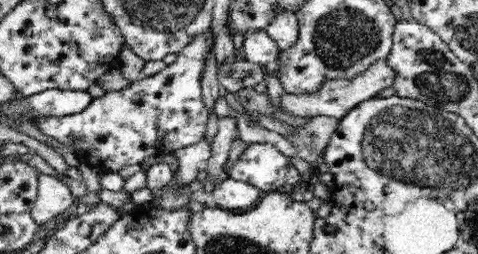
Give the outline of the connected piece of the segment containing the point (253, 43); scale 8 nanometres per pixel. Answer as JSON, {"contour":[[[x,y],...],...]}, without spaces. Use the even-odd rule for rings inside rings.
{"contour":[[[250,32],[243,41],[243,51],[246,60],[260,66],[276,67],[279,59],[279,49],[268,32]]]}

